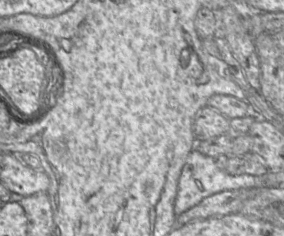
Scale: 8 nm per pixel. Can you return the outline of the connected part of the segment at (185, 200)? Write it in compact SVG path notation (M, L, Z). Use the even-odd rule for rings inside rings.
M194 148L188 155L178 181L178 190L174 204L176 216L199 204L204 198L225 190L240 188L265 187L267 173L260 176L249 174L230 175L225 170L219 169L213 157L202 154Z

